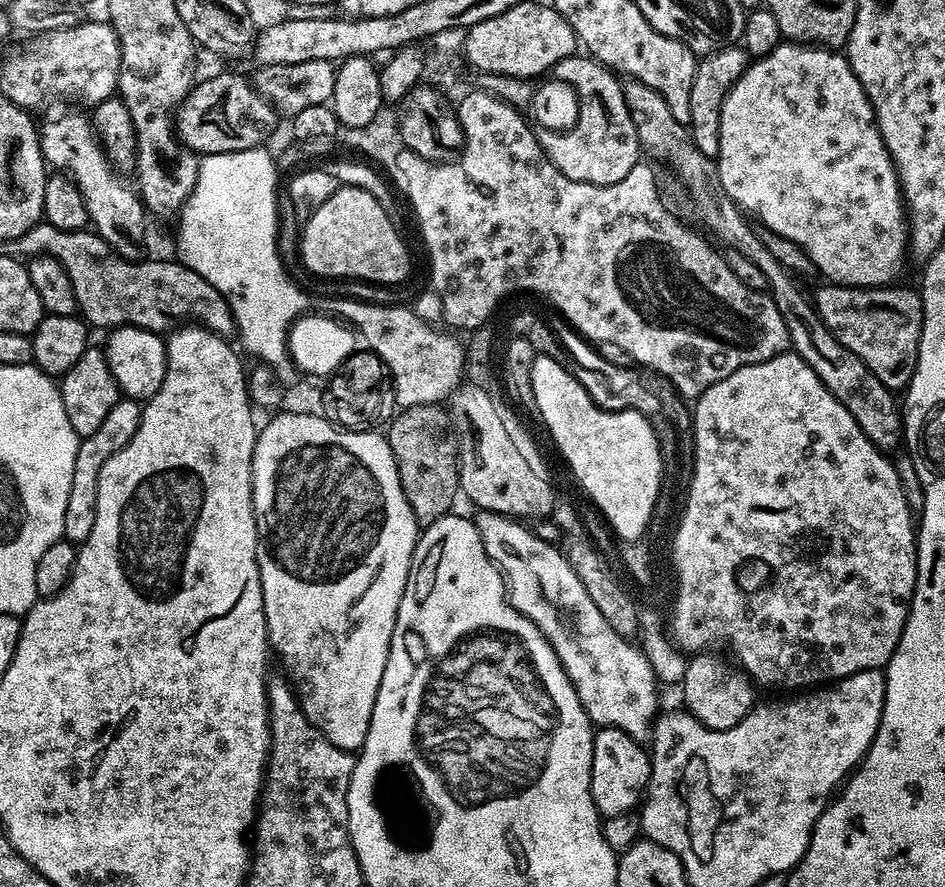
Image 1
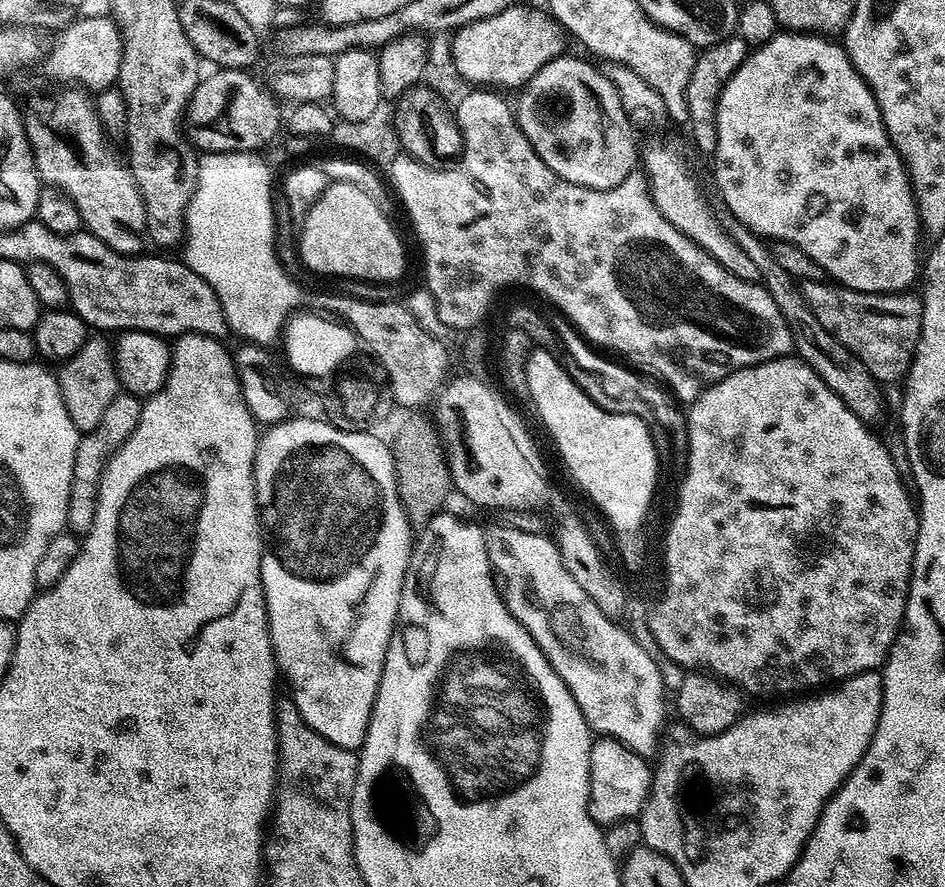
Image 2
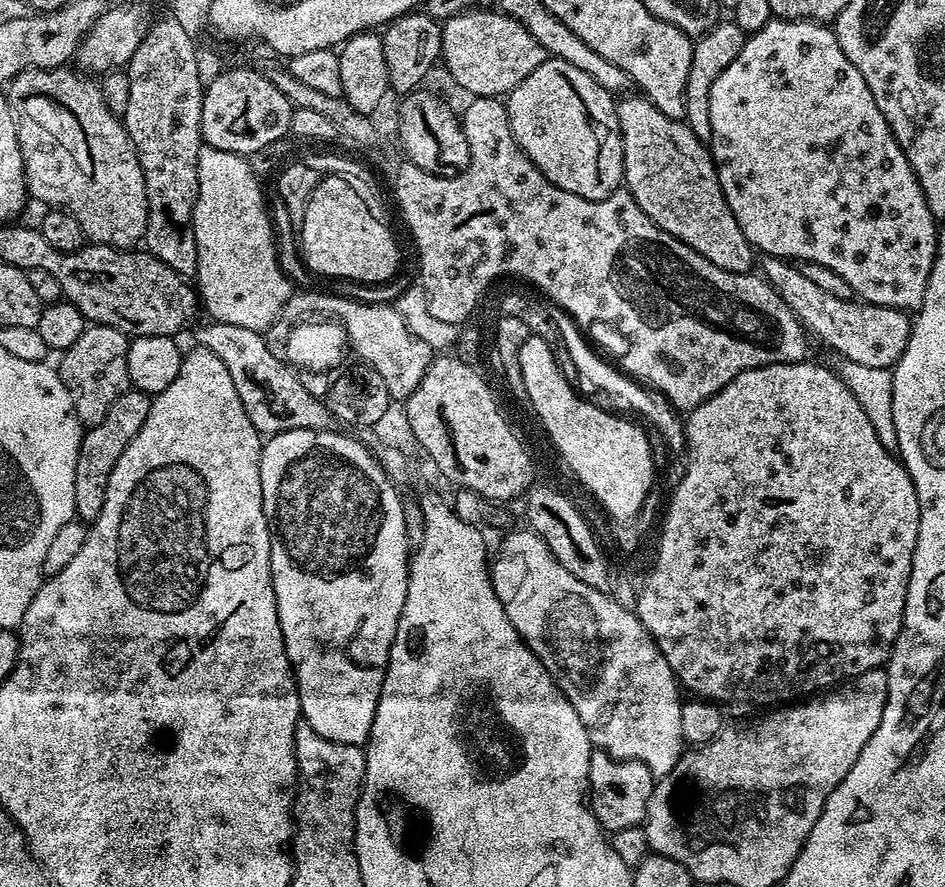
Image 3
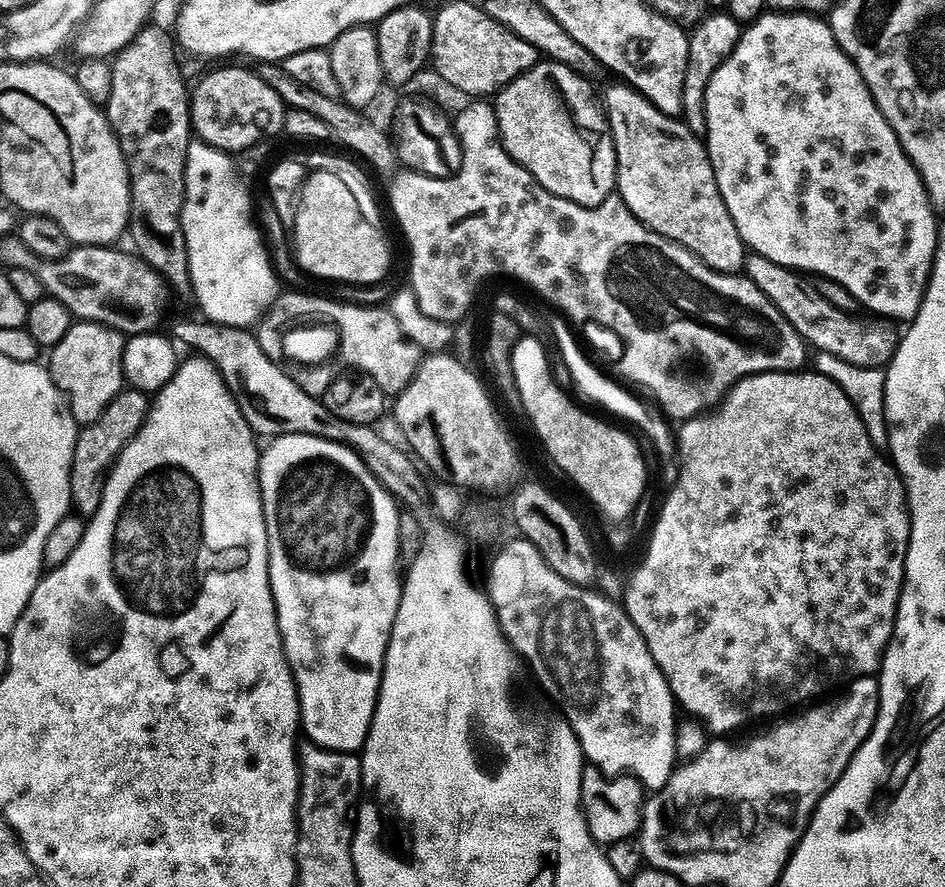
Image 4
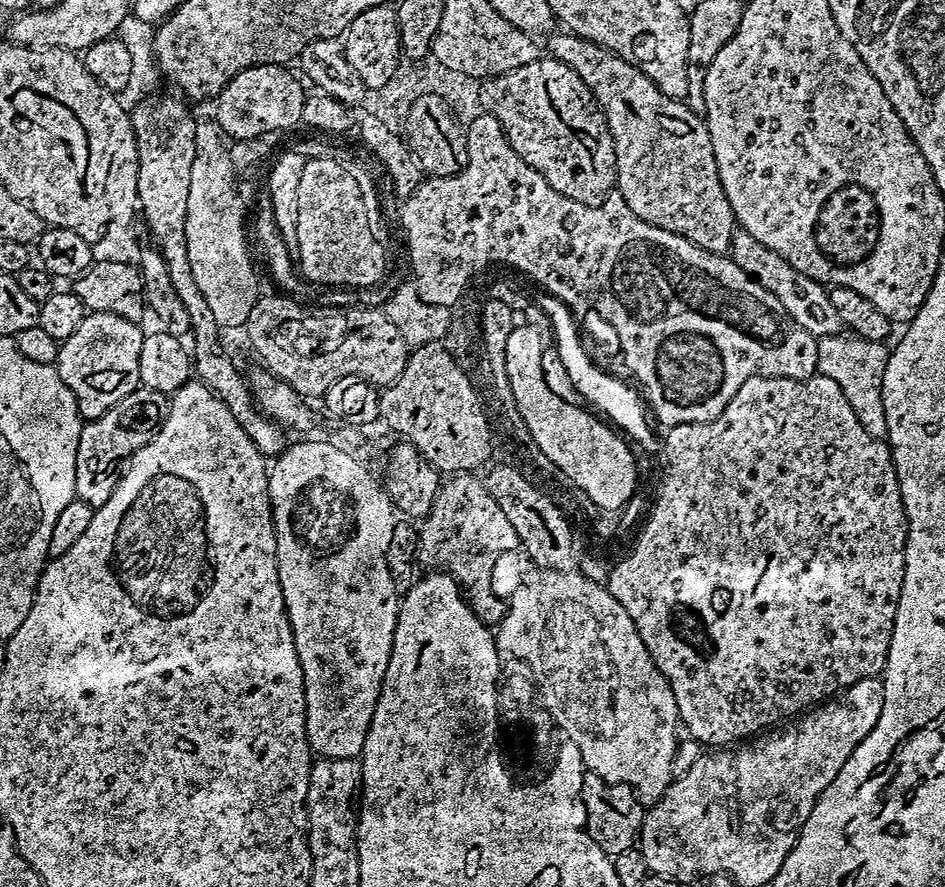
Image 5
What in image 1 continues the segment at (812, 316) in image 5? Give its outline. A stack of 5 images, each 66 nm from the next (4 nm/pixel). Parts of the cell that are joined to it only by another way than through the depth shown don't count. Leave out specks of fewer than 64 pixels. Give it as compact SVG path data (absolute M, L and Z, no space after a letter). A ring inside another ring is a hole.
M845 284L823 285L814 295L816 313L822 322L888 388L907 389L916 369L918 346L924 321L924 307L919 291L901 286L882 288L848 288Z

